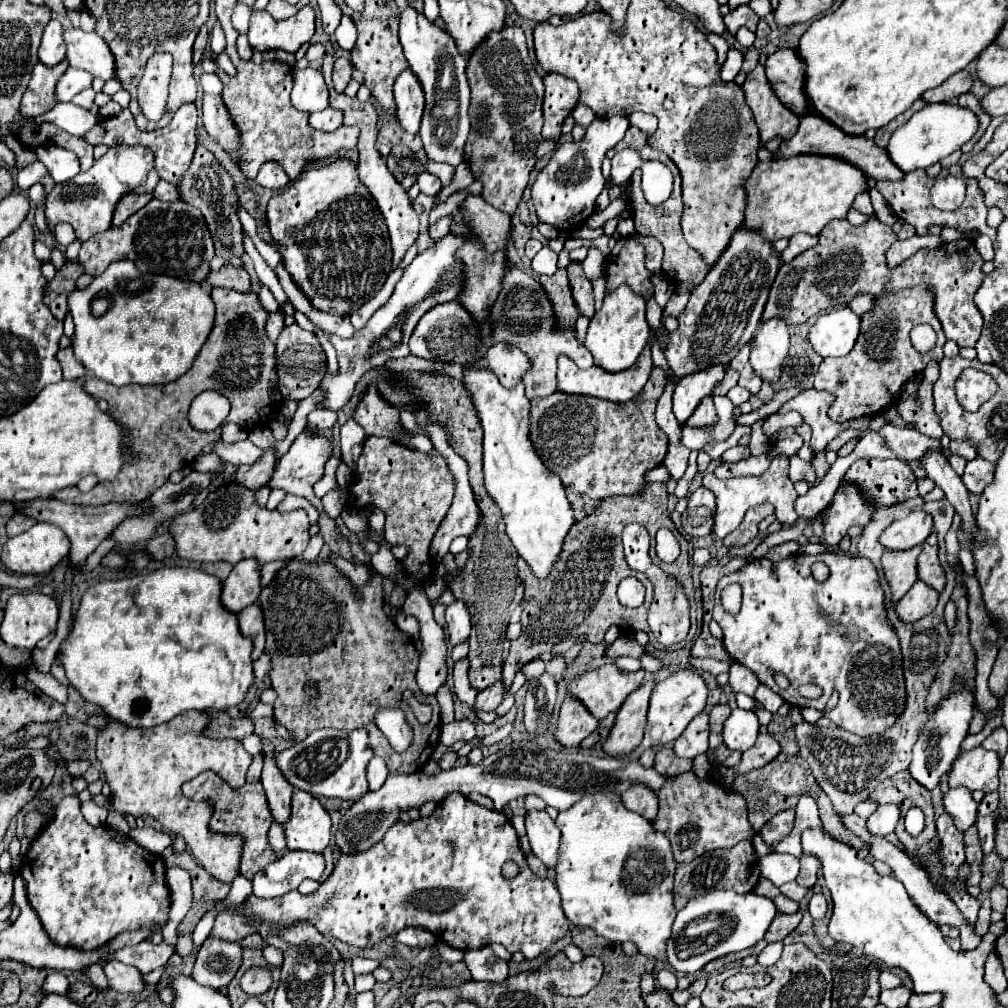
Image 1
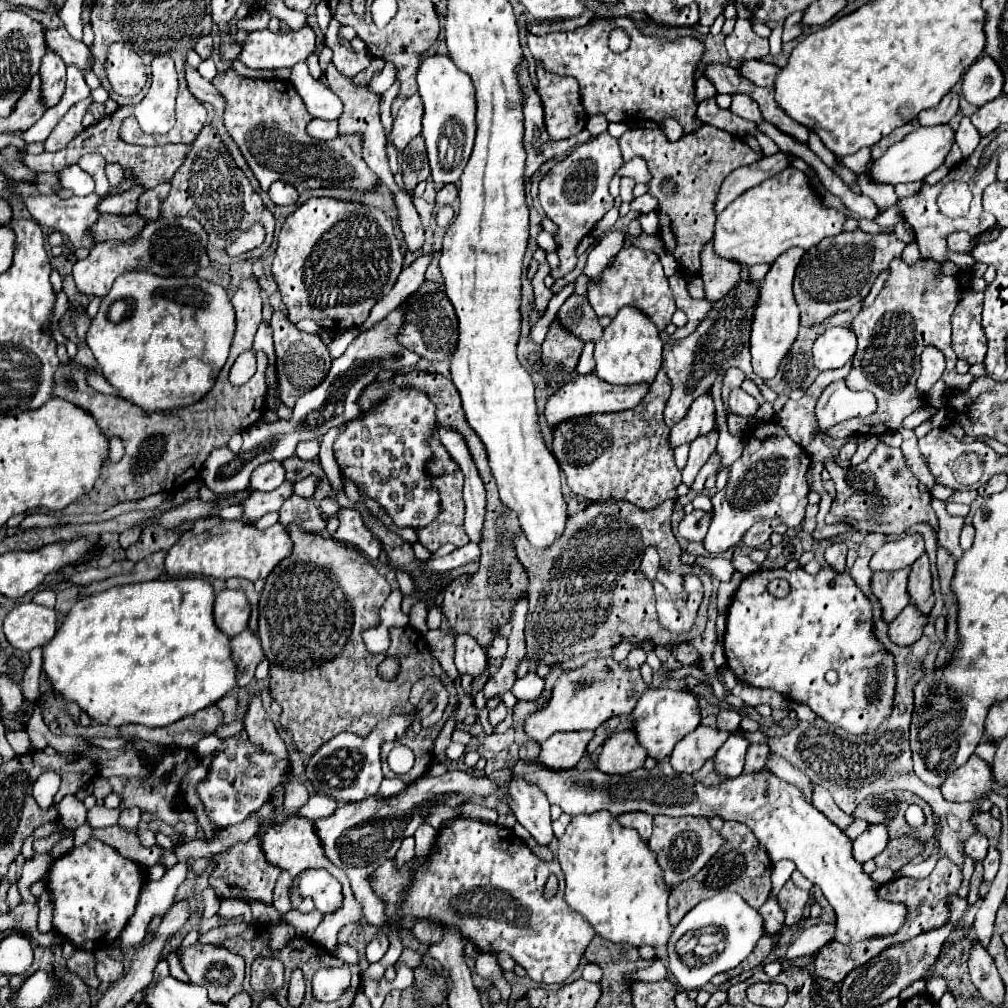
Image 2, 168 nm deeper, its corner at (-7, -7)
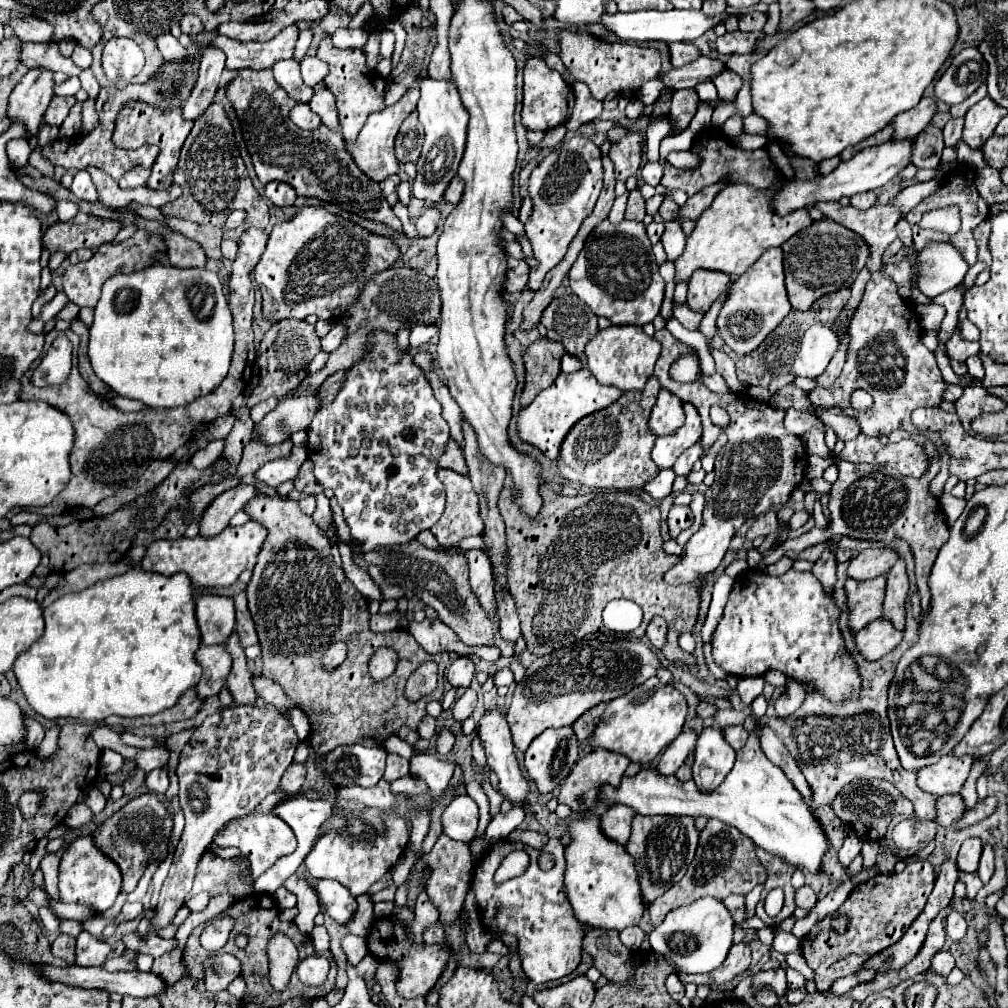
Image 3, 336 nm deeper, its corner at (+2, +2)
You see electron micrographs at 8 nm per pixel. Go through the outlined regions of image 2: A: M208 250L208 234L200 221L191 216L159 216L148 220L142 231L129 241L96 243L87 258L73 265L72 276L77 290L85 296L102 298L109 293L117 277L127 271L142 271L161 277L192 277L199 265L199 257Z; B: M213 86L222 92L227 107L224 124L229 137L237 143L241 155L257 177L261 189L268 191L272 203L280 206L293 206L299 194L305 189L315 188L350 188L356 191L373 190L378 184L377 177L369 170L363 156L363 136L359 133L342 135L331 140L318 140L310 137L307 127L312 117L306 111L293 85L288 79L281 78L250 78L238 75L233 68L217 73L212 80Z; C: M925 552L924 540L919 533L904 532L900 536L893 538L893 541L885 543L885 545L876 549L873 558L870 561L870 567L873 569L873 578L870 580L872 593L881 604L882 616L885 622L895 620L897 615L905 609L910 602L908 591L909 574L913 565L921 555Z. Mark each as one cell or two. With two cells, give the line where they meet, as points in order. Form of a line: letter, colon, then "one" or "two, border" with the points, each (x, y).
A: one
B: two, border (268, 190), (268, 187), (274, 181), (284, 180), (298, 194)
C: two, border (909, 566), (896, 570), (877, 570), (874, 572)

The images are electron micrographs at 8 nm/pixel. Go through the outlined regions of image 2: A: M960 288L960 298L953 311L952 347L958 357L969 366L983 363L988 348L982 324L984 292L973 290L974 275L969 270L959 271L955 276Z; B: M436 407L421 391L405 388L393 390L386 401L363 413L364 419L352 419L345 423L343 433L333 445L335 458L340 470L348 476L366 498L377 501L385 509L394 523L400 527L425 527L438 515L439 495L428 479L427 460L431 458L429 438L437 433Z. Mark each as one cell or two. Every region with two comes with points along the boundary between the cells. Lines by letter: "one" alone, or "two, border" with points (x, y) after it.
A: one
B: one

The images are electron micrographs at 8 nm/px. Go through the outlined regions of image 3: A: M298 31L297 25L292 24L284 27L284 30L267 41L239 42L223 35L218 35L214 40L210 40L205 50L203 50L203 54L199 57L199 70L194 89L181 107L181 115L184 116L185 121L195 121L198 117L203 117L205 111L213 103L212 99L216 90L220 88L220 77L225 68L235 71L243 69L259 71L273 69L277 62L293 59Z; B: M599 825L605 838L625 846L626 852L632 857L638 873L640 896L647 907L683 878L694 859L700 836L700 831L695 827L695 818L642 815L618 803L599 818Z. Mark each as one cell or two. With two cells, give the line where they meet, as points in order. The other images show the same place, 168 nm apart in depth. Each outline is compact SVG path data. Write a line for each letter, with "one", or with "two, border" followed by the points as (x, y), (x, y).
A: two, border (208, 45), (216, 46), (223, 53), (225, 56), (225, 67)
B: two, border (634, 812), (631, 819), (629, 838), (625, 845)

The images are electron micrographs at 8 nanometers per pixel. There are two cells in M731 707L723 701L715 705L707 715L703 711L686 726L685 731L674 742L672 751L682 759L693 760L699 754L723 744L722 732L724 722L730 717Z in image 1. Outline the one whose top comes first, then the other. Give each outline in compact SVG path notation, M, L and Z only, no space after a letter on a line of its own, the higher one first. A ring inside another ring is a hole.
M723 701L715 705L709 713L709 749L711 751L723 744L722 732L724 722L730 717L731 712L731 707L727 702Z
M703 711L686 726L685 731L674 742L672 751L682 759L693 760L709 749L709 715Z

